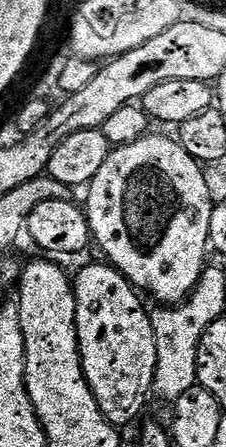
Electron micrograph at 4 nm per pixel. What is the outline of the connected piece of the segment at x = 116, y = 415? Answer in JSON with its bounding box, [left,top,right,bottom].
[73,262,156,425]

